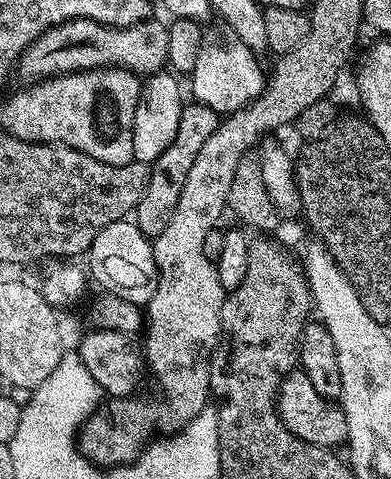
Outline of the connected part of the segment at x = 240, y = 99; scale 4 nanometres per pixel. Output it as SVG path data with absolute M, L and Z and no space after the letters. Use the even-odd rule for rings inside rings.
M219 23L208 26L203 32L196 66L189 75L191 93L195 96L192 98L220 115L244 109L262 94L263 90L259 85L266 85L267 75L265 71L263 73L258 61L258 56L241 43L235 32L225 31L224 26Z

